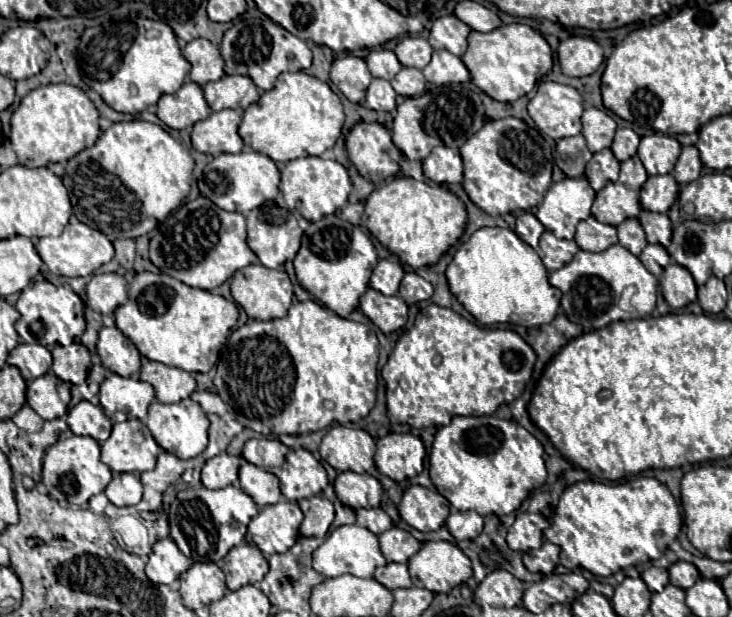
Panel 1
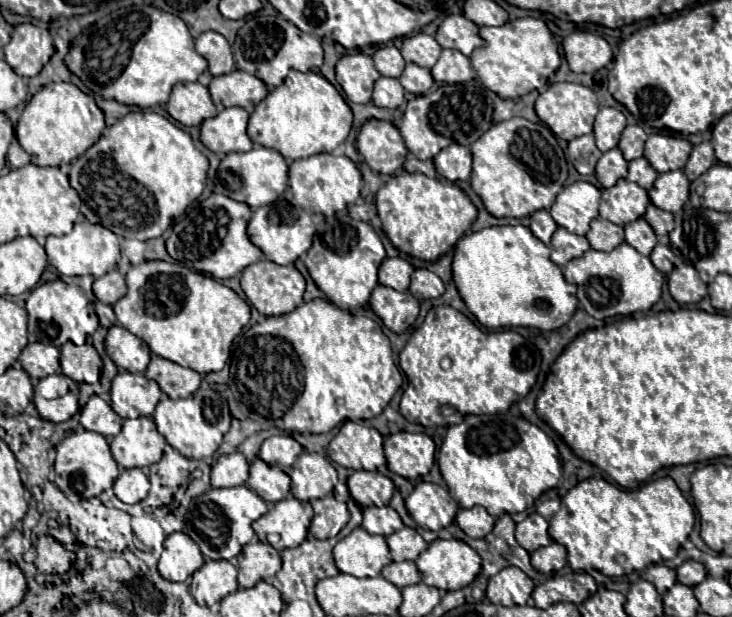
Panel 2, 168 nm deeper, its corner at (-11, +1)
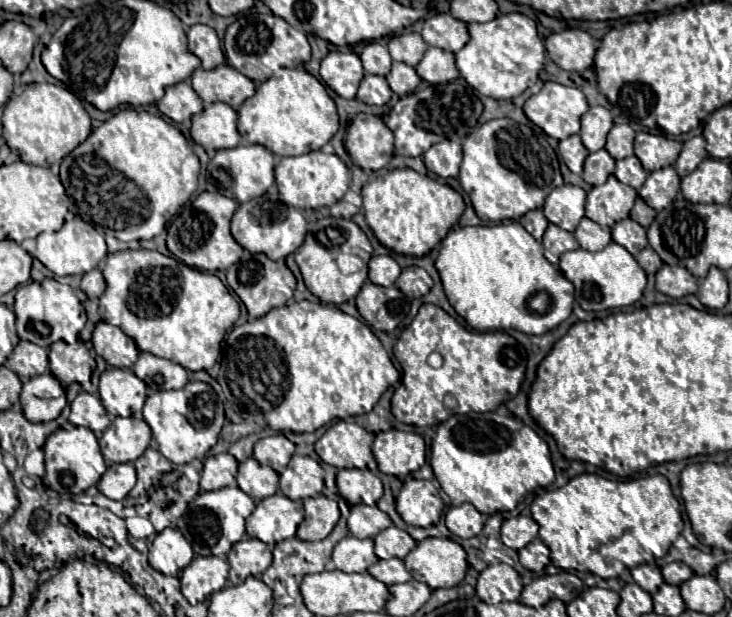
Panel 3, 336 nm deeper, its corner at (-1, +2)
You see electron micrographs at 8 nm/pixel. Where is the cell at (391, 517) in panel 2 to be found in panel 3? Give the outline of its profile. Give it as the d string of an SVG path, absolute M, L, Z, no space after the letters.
M356 504L350 508L348 528L356 538L374 538L378 532L392 524L390 516L384 514L378 506Z

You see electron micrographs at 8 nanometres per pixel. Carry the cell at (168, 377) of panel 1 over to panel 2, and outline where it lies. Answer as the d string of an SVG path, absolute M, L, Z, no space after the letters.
M152 355L152 361L144 375L156 381L160 389L172 399L192 395L200 387L200 373L186 369L174 361L162 359L158 355Z

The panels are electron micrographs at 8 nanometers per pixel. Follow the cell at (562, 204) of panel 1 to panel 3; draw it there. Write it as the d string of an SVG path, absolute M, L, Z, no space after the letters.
M564 184L548 194L542 210L552 224L568 232L574 232L580 218L584 216L584 208L586 208L586 192L580 186Z

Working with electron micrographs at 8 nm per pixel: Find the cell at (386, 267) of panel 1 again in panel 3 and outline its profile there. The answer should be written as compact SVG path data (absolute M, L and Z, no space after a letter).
M372 256L368 262L368 278L378 286L394 286L400 276L400 266L392 256Z

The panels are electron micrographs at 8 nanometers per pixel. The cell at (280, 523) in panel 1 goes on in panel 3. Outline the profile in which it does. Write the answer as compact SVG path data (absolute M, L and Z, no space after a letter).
M278 492L270 498L260 500L256 510L246 518L246 532L252 538L260 538L268 546L274 546L296 536L296 528L302 518L302 502L294 502Z

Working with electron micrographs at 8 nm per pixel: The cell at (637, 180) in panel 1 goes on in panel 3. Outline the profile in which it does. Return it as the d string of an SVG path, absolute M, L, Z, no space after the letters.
M630 156L630 158L624 158L624 160L618 160L616 162L616 172L614 176L622 182L622 184L628 184L632 188L640 188L648 176L648 172L642 168L640 160L636 156Z

